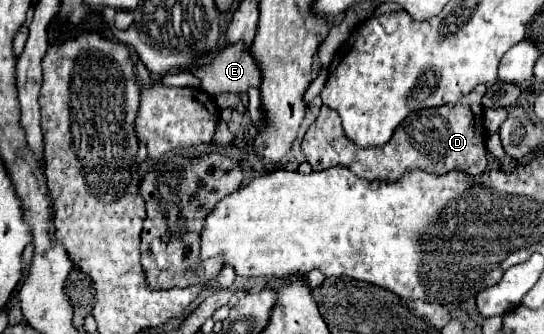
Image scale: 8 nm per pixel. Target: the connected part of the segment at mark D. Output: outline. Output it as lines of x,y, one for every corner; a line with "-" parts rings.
479,84
465,94
457,104
445,104
437,108
425,108
409,114
393,132
393,138
375,148
361,148
343,134
337,112
321,106
317,120
309,126
301,140
305,160
313,170
327,170
331,166
347,166
353,174
365,180
399,180
409,168
425,168
433,174
445,174
451,170
465,172
469,176
481,176
487,170
485,134
483,134
483,106
481,98
487,86

